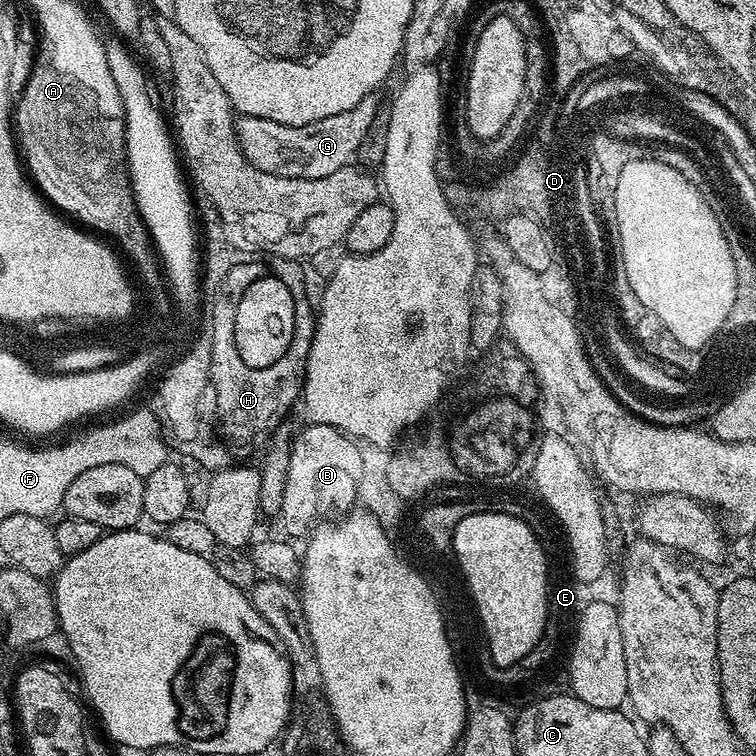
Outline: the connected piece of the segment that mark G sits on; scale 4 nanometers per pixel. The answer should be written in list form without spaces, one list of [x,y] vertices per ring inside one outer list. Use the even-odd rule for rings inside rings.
[[[379,91],[371,92],[358,106],[350,106],[350,110],[342,110],[342,114],[330,114],[305,124],[283,124],[270,122],[270,118],[237,115],[236,141],[244,157],[258,166],[258,170],[266,170],[266,174],[307,180],[326,178],[326,174],[334,174],[334,170],[349,167],[356,160],[356,151],[362,146],[362,138],[366,138],[366,130],[376,123],[381,111],[380,95]]]

